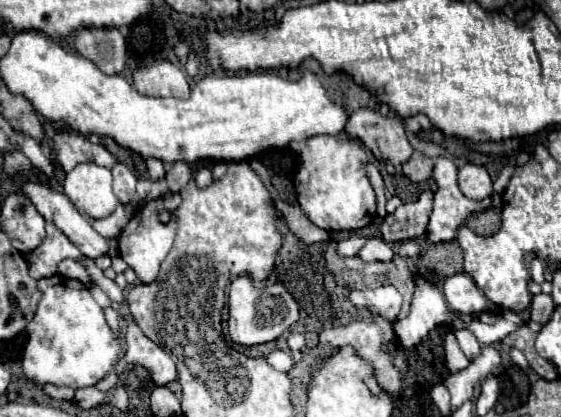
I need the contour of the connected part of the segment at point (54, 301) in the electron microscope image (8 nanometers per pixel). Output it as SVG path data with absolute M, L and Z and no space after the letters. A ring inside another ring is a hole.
M53 275L41 279L39 289L43 291L43 297L33 321L27 325L29 341L21 359L23 373L27 379L41 385L53 383L71 389L97 385L121 357L121 343L113 337L101 307L77 279Z

